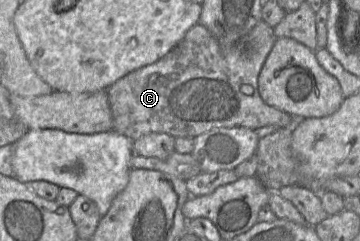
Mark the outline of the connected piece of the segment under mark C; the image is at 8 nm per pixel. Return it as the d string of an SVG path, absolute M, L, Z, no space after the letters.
M262 20L237 40L218 40L198 22L165 56L130 72L105 90L112 114L111 131L134 141L150 133L196 138L214 128L246 127L255 130L269 125L292 128L294 117L266 104L258 91L259 73L276 39L273 28Z

